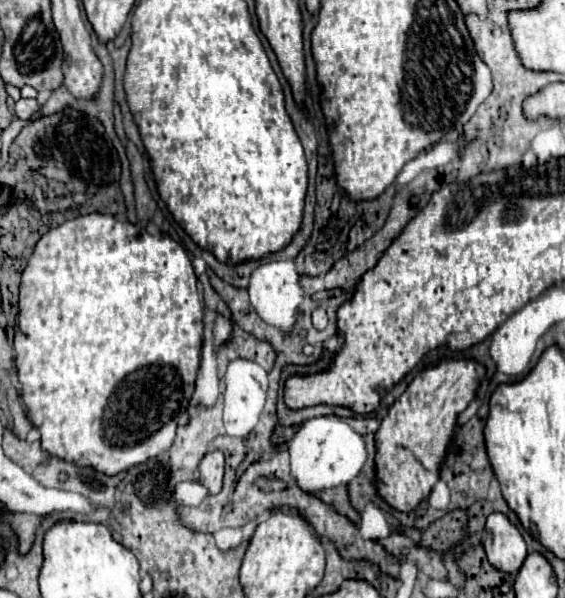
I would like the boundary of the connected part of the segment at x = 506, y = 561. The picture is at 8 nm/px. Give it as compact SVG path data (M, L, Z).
M492 513L486 519L482 545L486 549L488 561L506 573L516 573L528 553L522 533L504 513Z

